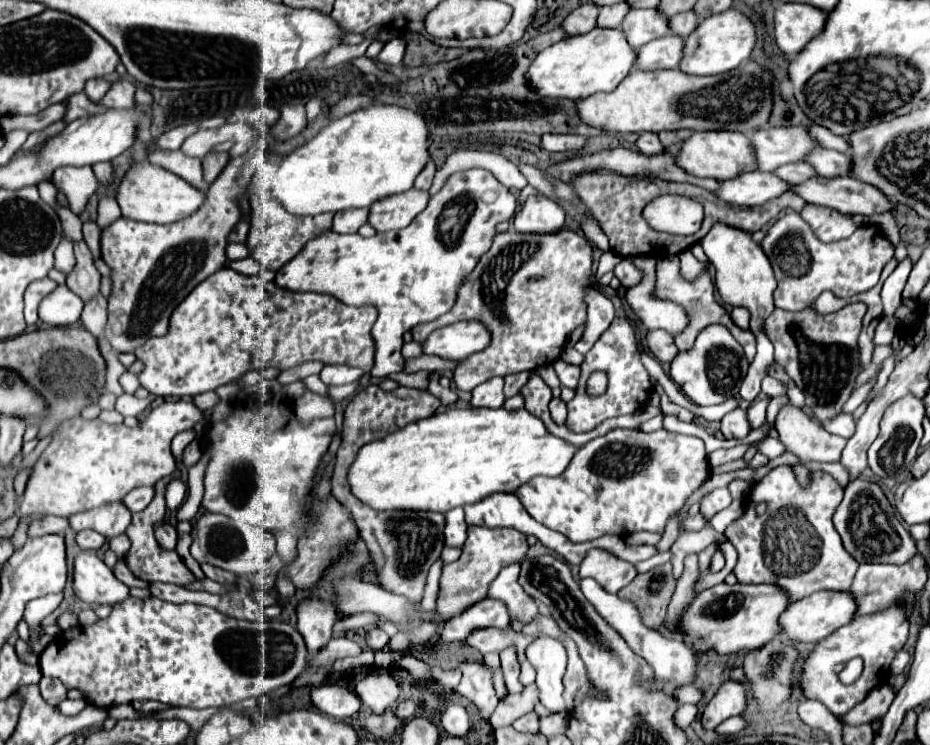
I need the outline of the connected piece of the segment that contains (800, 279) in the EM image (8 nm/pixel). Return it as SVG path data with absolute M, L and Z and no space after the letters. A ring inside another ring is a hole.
M787 213L777 219L767 229L761 249L769 257L777 277L775 305L785 311L801 311L809 307L823 291L831 291L835 297L853 297L869 291L879 283L883 267L893 259L893 245L871 223L857 227L847 239L823 243L799 213Z

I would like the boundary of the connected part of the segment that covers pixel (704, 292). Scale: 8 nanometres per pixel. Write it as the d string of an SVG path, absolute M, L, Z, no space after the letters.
M663 257L663 259L659 259L657 261L657 287L655 287L655 295L659 295L659 297L663 297L663 299L669 299L669 301L675 301L677 305L683 305L685 309L687 309L687 313L691 313L691 325L683 331L683 333L679 333L679 337L675 337L675 345L681 349L681 351L689 351L691 347L693 347L693 343L695 343L695 339L697 339L697 335L699 335L699 331L701 329L705 329L707 325L713 325L713 323L721 323L721 325L725 325L729 331L731 331L731 335L743 345L743 349L745 349L745 357L747 357L747 361L753 361L753 357L755 357L755 335L753 335L753 331L743 331L743 329L739 329L733 321L731 321L731 317L729 317L729 313L725 311L725 307L721 307L719 303L717 303L717 299L715 299L715 287L711 287L711 277L709 277L709 273L703 273L697 281L685 281L683 277L681 277L681 273L679 273L679 257Z

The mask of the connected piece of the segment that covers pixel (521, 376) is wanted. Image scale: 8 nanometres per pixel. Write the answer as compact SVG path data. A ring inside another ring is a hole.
M521 371L521 373L507 375L507 377L505 377L505 389L503 389L505 399L517 395L517 393L521 391L521 387L527 383L527 379L529 379L529 371Z

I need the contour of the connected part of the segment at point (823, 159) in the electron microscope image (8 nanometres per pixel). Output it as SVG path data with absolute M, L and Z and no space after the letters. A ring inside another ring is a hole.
M815 147L807 153L805 163L809 163L821 177L837 177L849 171L851 161L847 161L847 153Z

